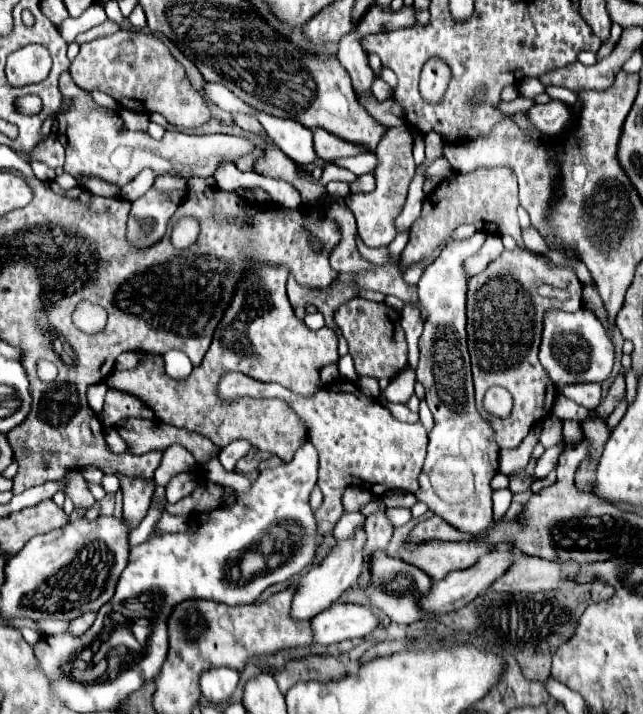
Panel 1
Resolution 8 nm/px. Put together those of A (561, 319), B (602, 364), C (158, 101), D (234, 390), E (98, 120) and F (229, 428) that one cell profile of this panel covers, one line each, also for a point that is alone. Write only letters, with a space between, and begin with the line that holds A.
A B
C
D
E
F

